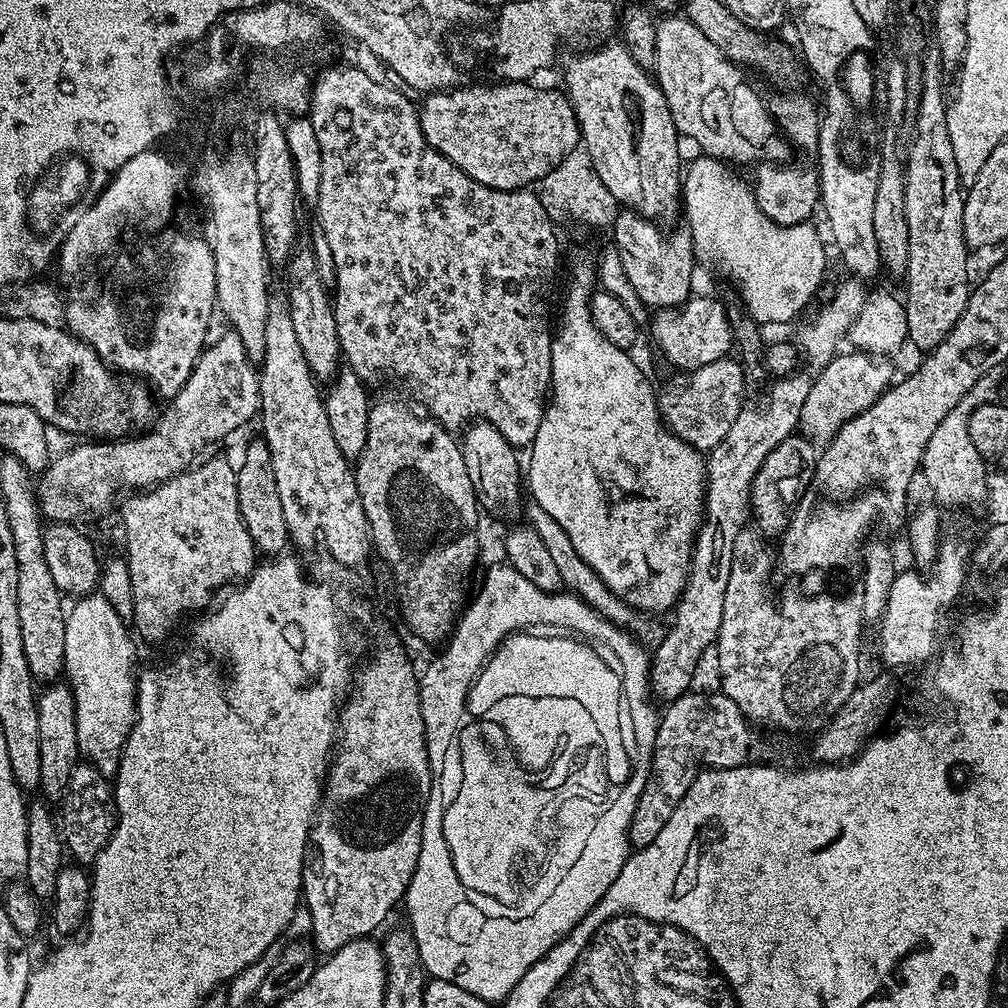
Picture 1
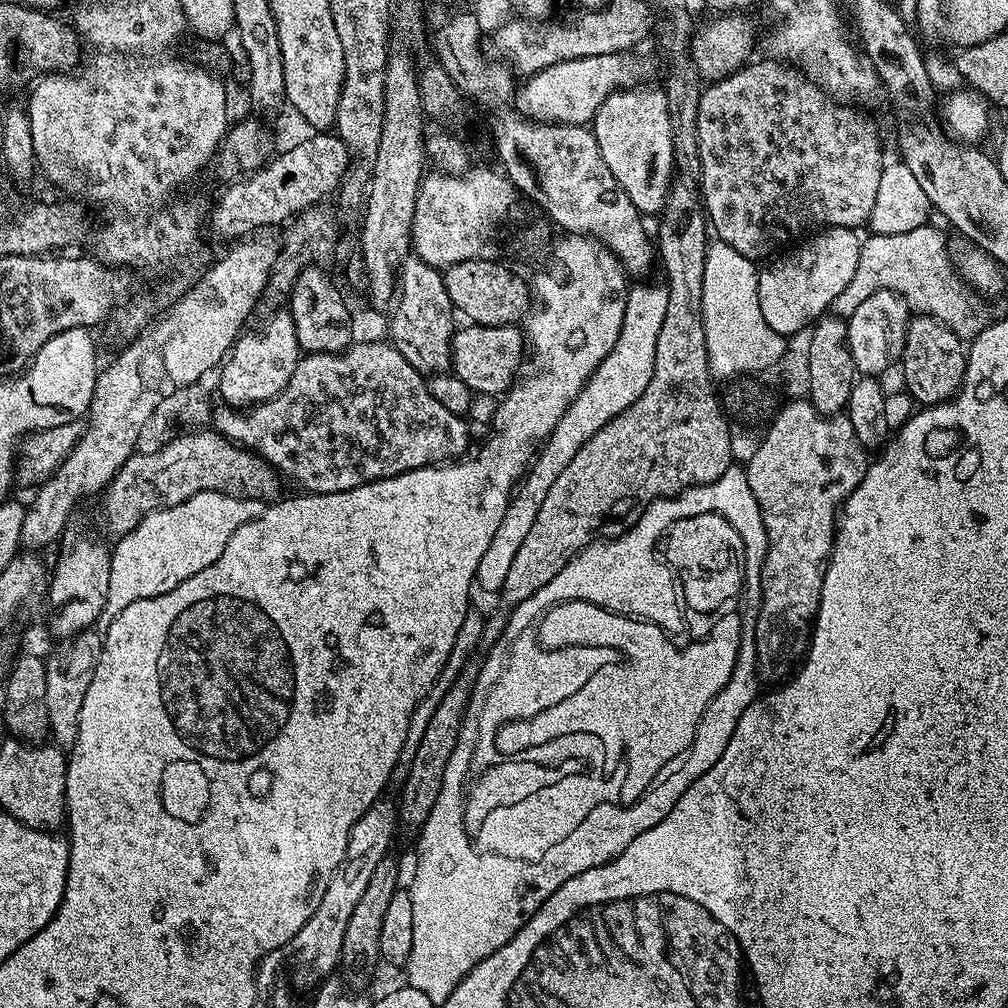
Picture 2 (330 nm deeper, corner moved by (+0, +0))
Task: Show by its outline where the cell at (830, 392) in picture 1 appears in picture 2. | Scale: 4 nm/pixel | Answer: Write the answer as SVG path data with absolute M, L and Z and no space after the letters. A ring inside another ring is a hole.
M878 288L876 292L863 300L858 306L858 310L854 310L854 314L847 317L846 320L848 325L849 350L853 356L855 371L865 376L879 377L881 375L880 372L886 371L891 364L893 367L899 361L900 352L904 348L904 335L906 334L906 326L909 319L910 309L897 292L891 292L886 288Z

